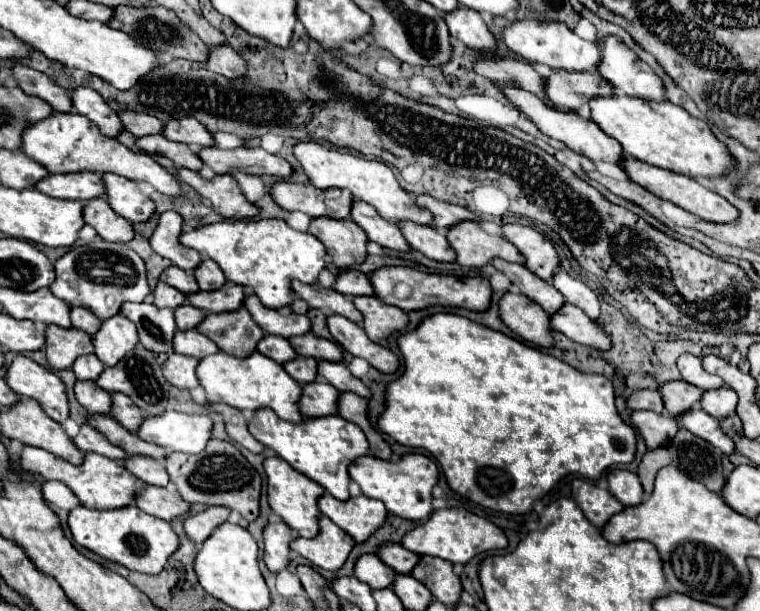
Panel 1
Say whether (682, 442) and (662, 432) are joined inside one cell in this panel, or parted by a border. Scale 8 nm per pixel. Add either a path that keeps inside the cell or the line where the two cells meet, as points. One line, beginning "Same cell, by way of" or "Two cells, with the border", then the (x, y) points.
Two cells, with the border (648, 450), (657, 449), (657, 447), (661, 447), (661, 445), (666, 445), (677, 434), (677, 431), (680, 428)

